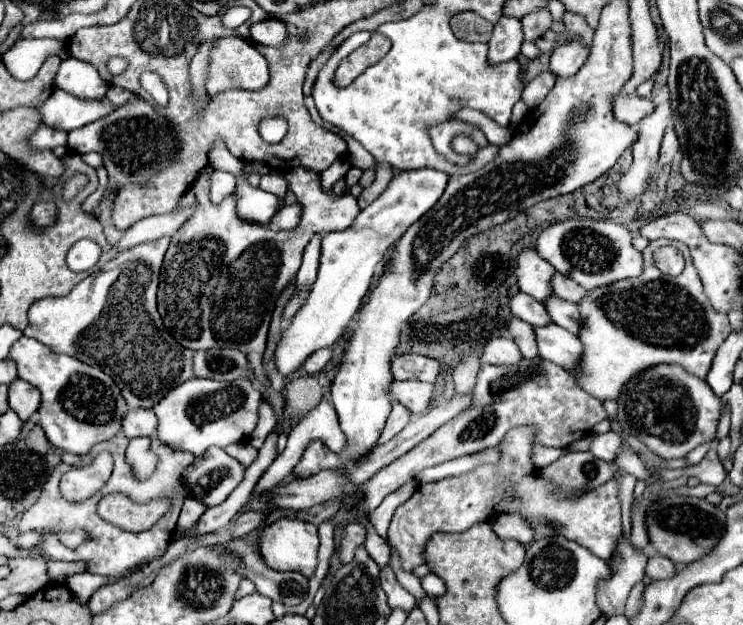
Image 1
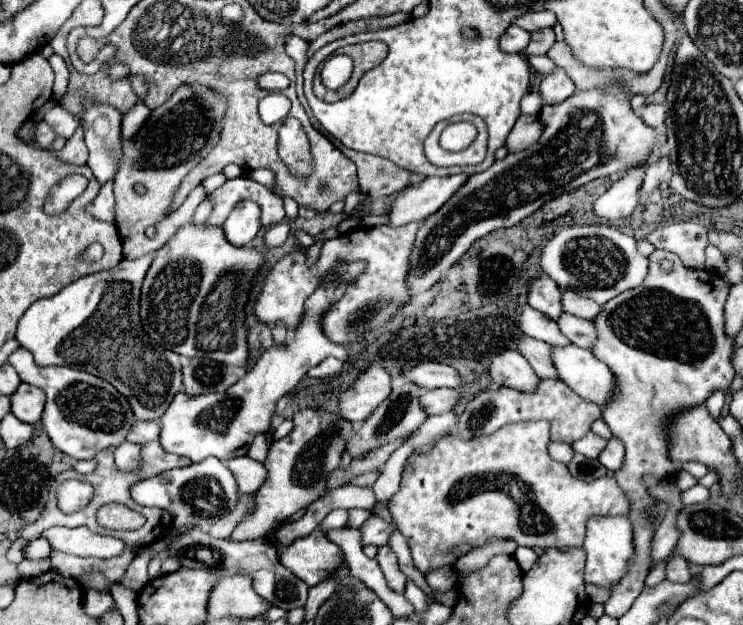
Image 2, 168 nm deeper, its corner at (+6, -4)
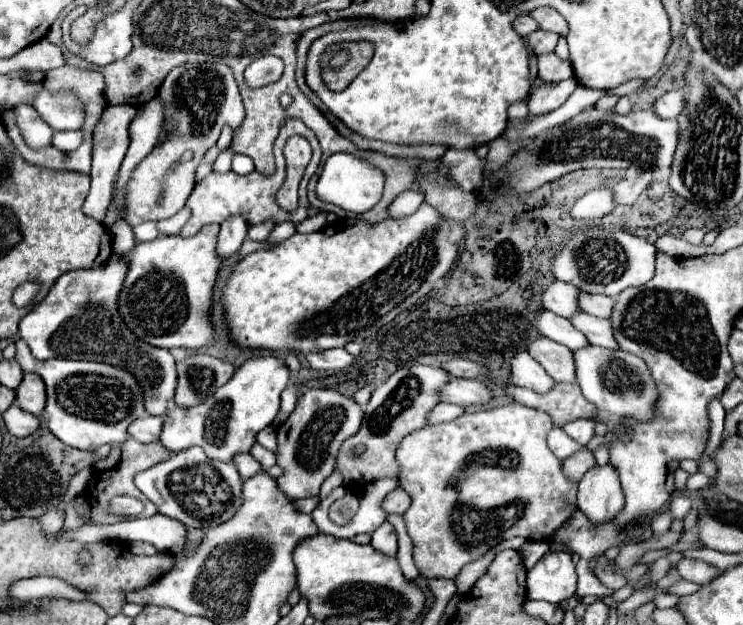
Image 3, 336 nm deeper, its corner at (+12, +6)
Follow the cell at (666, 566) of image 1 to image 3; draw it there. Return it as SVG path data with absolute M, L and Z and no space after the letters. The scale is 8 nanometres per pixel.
M682 559L678 563L678 571L686 581L692 581L692 583L698 583L698 585L710 583L720 575L718 567L714 567L706 561L700 561L700 559Z

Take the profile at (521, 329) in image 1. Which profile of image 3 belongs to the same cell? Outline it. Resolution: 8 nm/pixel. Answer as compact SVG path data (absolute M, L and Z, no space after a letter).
M540 337L528 345L528 353L546 369L550 377L558 383L574 383L576 381L576 365L574 353L552 339Z

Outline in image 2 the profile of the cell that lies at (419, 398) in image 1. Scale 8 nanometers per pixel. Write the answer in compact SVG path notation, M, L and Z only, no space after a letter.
M432 389L420 395L420 405L426 411L426 415L438 415L444 411L452 411L456 401L458 401L456 389Z

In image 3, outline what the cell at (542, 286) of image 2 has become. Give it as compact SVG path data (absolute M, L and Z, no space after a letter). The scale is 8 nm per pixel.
M554 281L542 295L544 309L548 309L552 313L558 313L560 317L568 319L576 311L580 311L578 293L580 293L578 287L574 287L570 283L564 283L564 281Z

